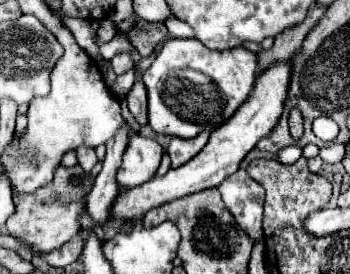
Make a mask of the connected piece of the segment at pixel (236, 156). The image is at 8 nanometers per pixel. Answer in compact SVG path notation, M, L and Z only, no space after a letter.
M290 61L276 63L270 69L266 69L256 79L250 97L242 103L242 107L238 107L238 111L228 121L224 121L224 125L220 125L212 131L210 141L196 157L192 157L188 163L184 163L176 169L170 169L162 177L160 175L152 177L146 185L140 185L138 189L126 189L126 191L118 193L118 197L114 199L114 203L110 207L110 219L118 219L118 221L142 219L142 215L146 215L154 207L160 207L174 199L186 197L190 193L198 193L198 191L220 185L226 177L230 177L234 171L238 171L238 165L244 159L244 155L260 141L260 137L264 137L278 123L278 119L282 115L282 105L286 99L288 83L290 83Z

